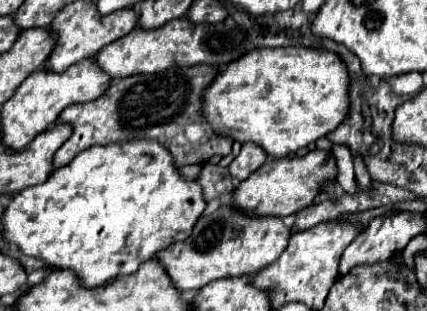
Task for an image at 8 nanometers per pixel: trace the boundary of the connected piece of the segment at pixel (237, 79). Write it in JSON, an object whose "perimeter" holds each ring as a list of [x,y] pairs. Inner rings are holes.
{"perimeter":[[[302,46],[260,48],[244,54],[238,62],[222,68],[206,90],[204,116],[216,134],[226,134],[234,140],[256,142],[268,156],[282,158],[296,154],[300,148],[316,142],[318,138],[336,130],[350,112],[350,76],[346,64],[338,54]]]}

